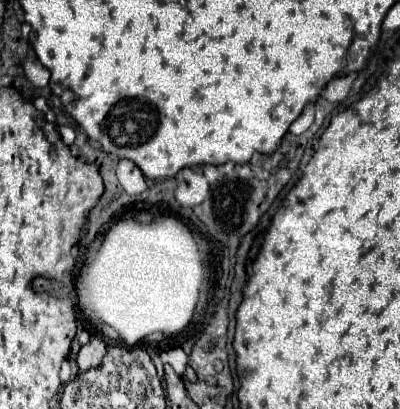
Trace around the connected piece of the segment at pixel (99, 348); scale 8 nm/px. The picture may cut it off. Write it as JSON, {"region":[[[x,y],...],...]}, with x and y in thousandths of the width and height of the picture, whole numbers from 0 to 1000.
{"region":[[[250,826],[225,831],[225,836],[220,836],[215,846],[205,846],[200,861],[195,861],[195,875],[190,875],[195,900],[200,900],[205,910],[215,910],[220,900],[245,895],[245,890],[255,885],[260,866],[265,866],[265,841],[260,841]]]}

